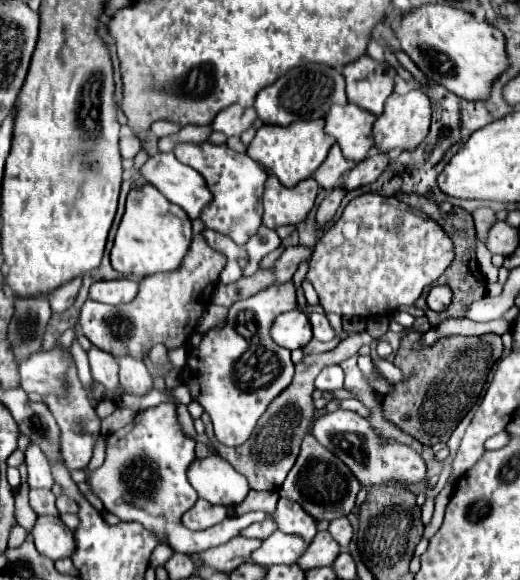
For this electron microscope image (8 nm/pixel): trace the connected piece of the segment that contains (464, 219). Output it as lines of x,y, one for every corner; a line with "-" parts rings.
398,193
396,197
402,199
402,201
406,201
410,207
416,207
416,209
424,211
428,217
436,219
436,223
440,223
440,227
448,233
448,237
450,237
452,243
454,243
454,261
452,261
452,265
444,271
444,275
436,281
436,285
448,285
448,287
452,289
454,297
452,297
450,307
448,307
446,311
442,311
442,313
432,311
432,309
428,307
428,303
426,303
426,297
428,297
430,287
424,289
424,293
422,293
420,299
416,301
416,307
420,307
420,309
426,311
426,317
430,319
432,325
440,323
440,321
446,319
446,317
462,317
462,315
460,315
460,307
466,307
472,299
480,299
480,297
484,297
484,293
486,293
486,289
484,289
486,283
484,283
484,277
482,277
482,273
480,273
480,267
478,267
478,261
476,261
476,255
474,255
474,219
472,219
472,215
466,213
464,209
452,211
452,213
442,213
430,199
420,197
420,195
404,195
404,193

